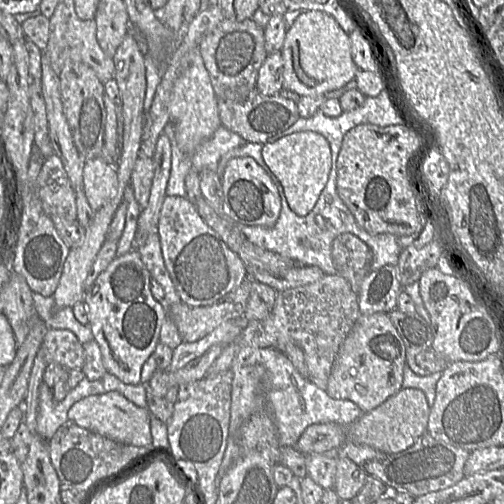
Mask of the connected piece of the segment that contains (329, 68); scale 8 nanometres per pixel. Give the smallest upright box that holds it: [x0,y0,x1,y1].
[281,10,359,96]

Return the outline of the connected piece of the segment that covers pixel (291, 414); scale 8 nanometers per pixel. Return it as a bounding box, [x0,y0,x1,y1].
[219,347,363,480]

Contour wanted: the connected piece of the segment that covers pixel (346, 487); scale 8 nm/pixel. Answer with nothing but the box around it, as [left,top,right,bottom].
[334,457,368,499]

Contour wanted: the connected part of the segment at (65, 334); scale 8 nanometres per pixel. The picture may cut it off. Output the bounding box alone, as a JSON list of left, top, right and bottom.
[37,329,84,370]

